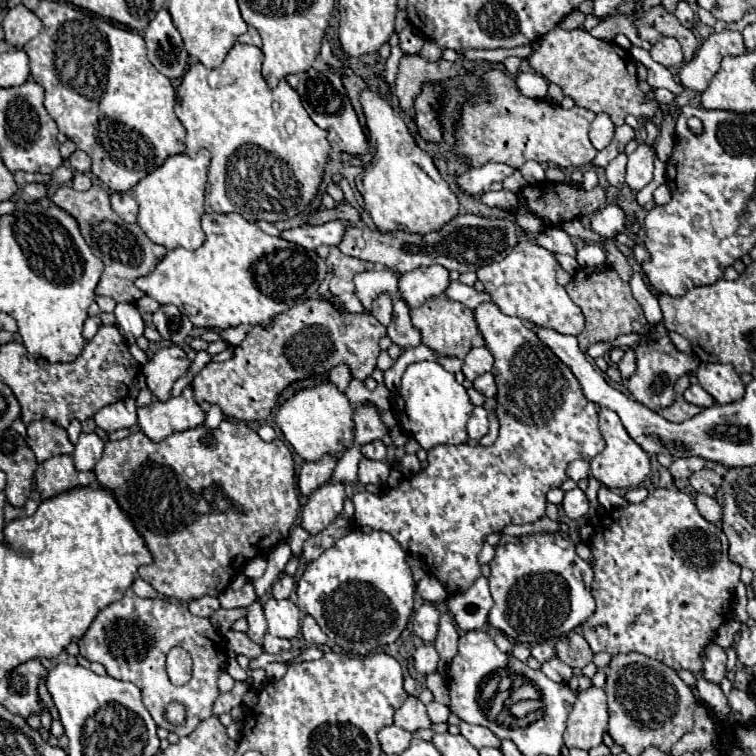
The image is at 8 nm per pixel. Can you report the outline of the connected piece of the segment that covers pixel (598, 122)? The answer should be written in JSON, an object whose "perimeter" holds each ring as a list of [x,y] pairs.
{"perimeter":[[[598,114],[594,118],[594,122],[589,127],[589,138],[593,146],[598,150],[604,149],[610,144],[616,126],[612,124],[612,120],[606,114]]]}

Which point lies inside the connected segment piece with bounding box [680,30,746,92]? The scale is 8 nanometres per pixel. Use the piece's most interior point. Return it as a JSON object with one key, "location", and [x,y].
{"location":[697,74]}

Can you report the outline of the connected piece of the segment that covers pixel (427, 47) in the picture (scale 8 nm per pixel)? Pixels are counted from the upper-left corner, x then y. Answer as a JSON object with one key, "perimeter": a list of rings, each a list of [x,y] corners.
{"perimeter":[[[426,40],[424,46],[422,46],[422,50],[418,52],[418,56],[422,56],[424,60],[430,60],[430,62],[436,62],[436,60],[442,58],[442,50],[432,40]]]}

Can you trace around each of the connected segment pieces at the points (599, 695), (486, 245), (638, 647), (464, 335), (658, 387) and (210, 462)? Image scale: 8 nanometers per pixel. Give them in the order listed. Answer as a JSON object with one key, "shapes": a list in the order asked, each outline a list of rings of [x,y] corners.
{"shapes":[[[[588,688],[578,694],[574,708],[566,722],[564,746],[590,750],[602,744],[608,726],[606,692],[602,688]]],[[[476,214],[456,216],[450,224],[446,224],[440,232],[430,234],[408,234],[408,232],[388,232],[382,234],[378,230],[370,230],[366,226],[346,226],[346,232],[338,244],[344,254],[356,256],[360,260],[380,264],[386,268],[398,268],[400,274],[410,272],[418,266],[440,264],[446,270],[476,272],[478,268],[498,262],[518,244],[518,224],[514,216],[504,218],[482,218]]],[[[656,488],[650,492],[650,496],[640,502],[640,504],[626,504],[624,508],[616,508],[612,512],[608,512],[600,526],[596,528],[592,540],[590,540],[590,552],[592,552],[592,570],[594,570],[594,580],[592,580],[592,596],[596,600],[596,612],[592,618],[588,618],[588,622],[582,624],[584,630],[584,638],[590,644],[590,648],[594,652],[608,652],[608,654],[620,654],[620,652],[640,652],[646,654],[650,658],[656,658],[660,662],[664,662],[666,666],[678,670],[692,670],[692,672],[700,672],[702,670],[702,650],[706,648],[706,644],[710,644],[714,640],[714,634],[718,630],[720,624],[724,624],[730,618],[732,612],[732,600],[734,600],[734,588],[740,582],[740,568],[738,564],[732,564],[728,560],[728,540],[722,532],[722,528],[718,528],[716,524],[704,520],[696,508],[696,504],[692,502],[692,498],[684,492],[680,492],[678,488]]],[[[446,296],[430,298],[426,304],[422,304],[416,310],[412,310],[410,316],[412,316],[412,326],[416,330],[420,330],[422,344],[428,346],[432,352],[442,354],[442,356],[464,358],[470,352],[470,348],[472,348],[472,338],[478,334],[472,310],[466,308],[460,302],[448,300]]],[[[654,326],[652,328],[652,336],[656,338],[654,344],[646,344],[646,346],[636,346],[636,356],[638,356],[638,370],[636,374],[628,380],[628,390],[634,396],[636,402],[644,404],[646,408],[660,412],[662,408],[670,406],[674,402],[674,382],[682,376],[682,374],[690,374],[692,370],[698,368],[698,358],[694,358],[692,354],[684,354],[678,352],[674,348],[674,344],[670,342],[666,328]]],[[[222,420],[216,430],[198,426],[174,432],[162,442],[152,442],[136,430],[124,440],[106,442],[104,454],[94,468],[96,480],[110,490],[128,514],[138,534],[146,540],[152,564],[140,566],[138,574],[158,594],[188,602],[200,596],[220,596],[252,558],[268,554],[280,540],[288,538],[298,514],[296,472],[290,450],[282,440],[264,442],[256,430],[238,420]]]]}

